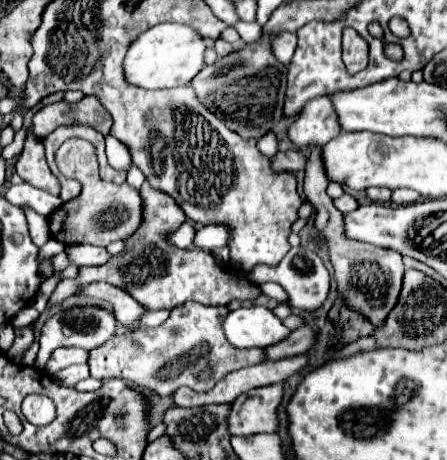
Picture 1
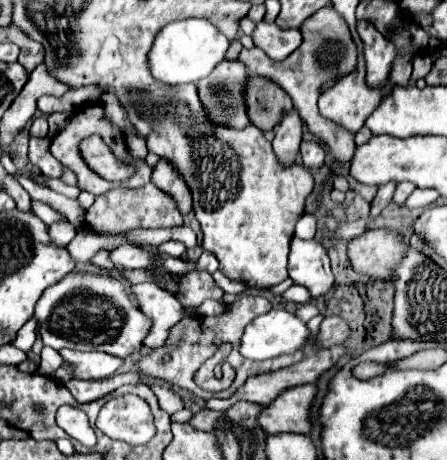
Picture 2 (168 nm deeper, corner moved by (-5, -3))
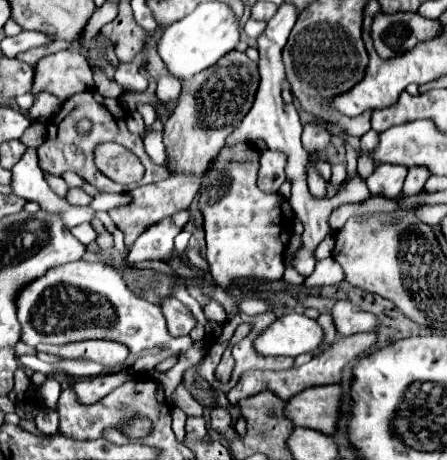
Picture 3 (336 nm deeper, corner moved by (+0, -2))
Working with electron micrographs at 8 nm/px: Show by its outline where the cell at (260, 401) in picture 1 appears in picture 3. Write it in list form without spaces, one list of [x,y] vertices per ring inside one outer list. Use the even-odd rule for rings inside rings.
[[[340,385],[308,387],[288,399],[284,417],[290,419],[294,427],[308,427],[324,435],[332,435],[338,421],[338,405]]]

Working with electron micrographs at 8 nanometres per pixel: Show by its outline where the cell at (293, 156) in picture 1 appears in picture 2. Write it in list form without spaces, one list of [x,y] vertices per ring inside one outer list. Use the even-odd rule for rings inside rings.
[[[307,140],[301,144],[301,154],[303,154],[303,164],[307,168],[319,168],[325,162],[325,146],[319,140]]]

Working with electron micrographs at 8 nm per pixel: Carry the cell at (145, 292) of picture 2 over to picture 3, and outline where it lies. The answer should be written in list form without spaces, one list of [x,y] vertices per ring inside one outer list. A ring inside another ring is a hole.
[[[166,297],[162,303],[162,313],[166,317],[166,323],[168,323],[168,333],[172,337],[182,337],[182,335],[188,335],[194,325],[196,325],[196,319],[194,315],[188,311],[188,307],[184,307],[180,301],[172,299],[172,297]]]

